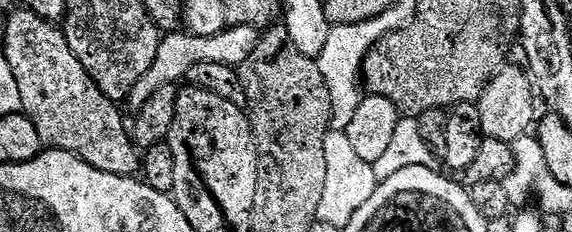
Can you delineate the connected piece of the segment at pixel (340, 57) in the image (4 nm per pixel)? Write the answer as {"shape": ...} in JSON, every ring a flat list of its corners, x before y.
{"shape":[[364,20,361,24,338,24,330,30,330,38,326,38,326,47,318,58,322,78,330,90,332,103,331,130,347,133,350,121,362,99,362,67,369,49,382,35,381,21]]}

